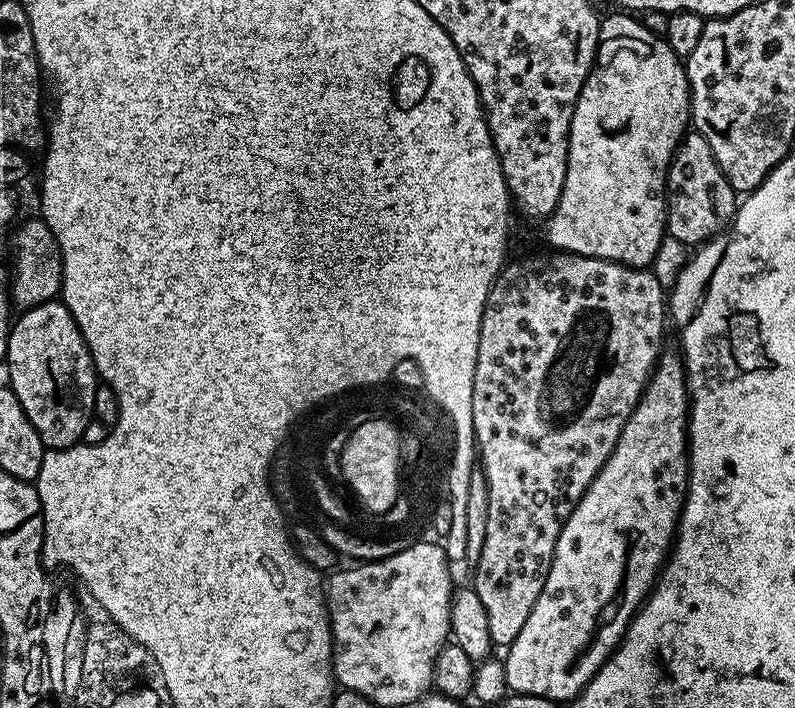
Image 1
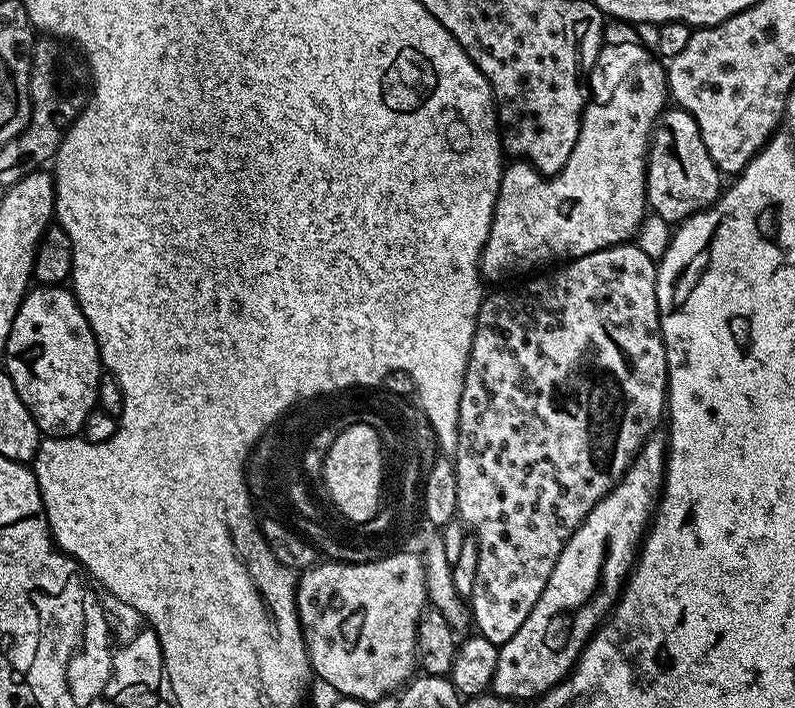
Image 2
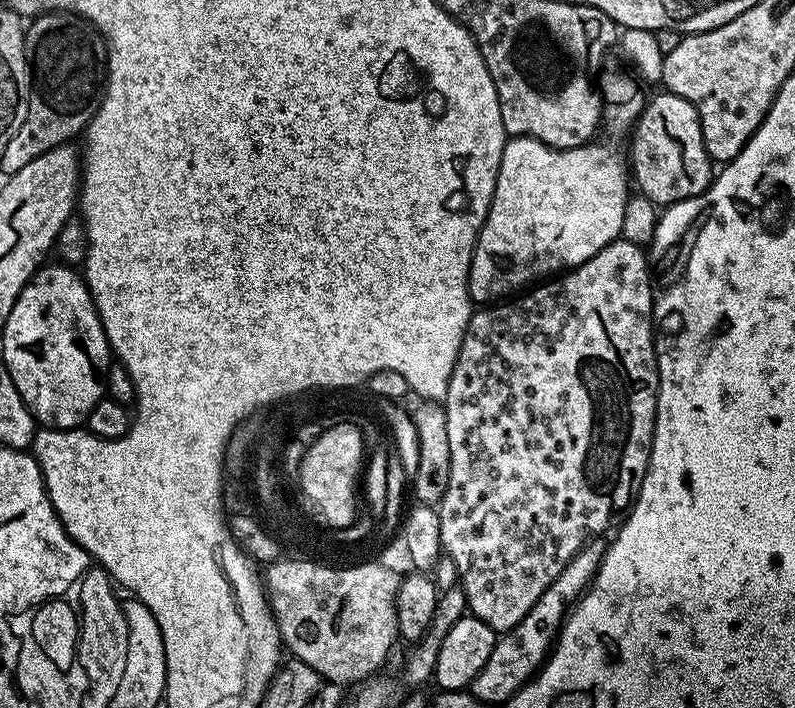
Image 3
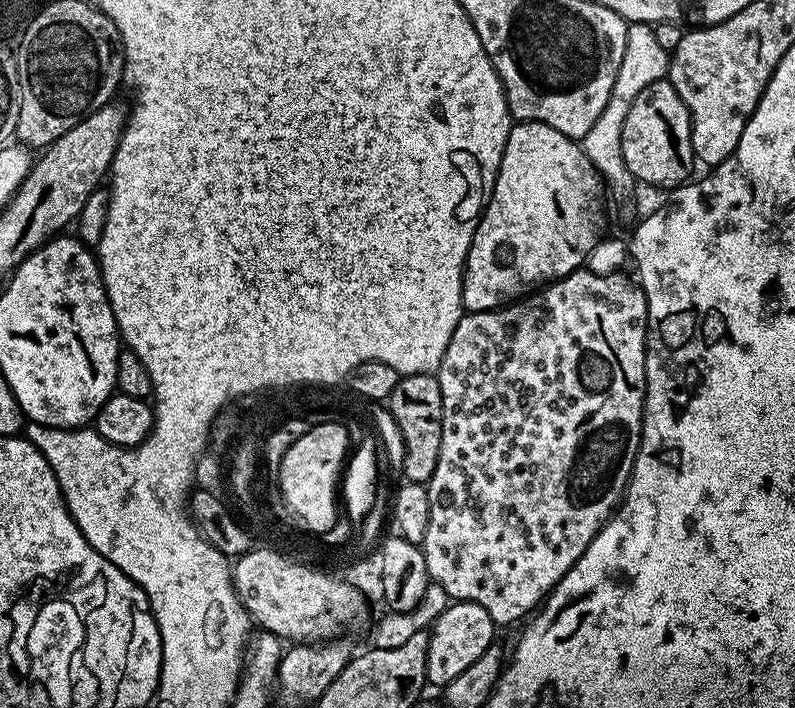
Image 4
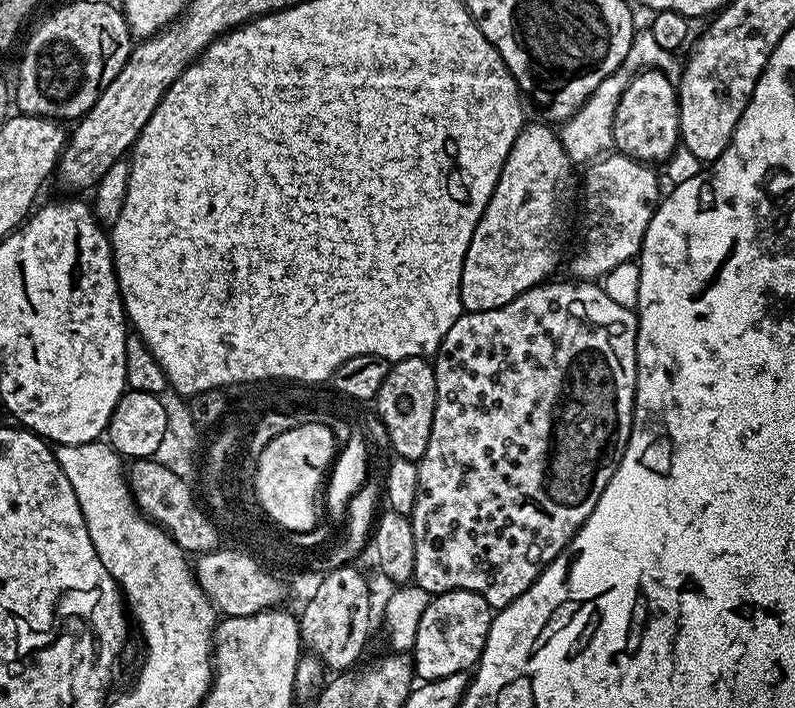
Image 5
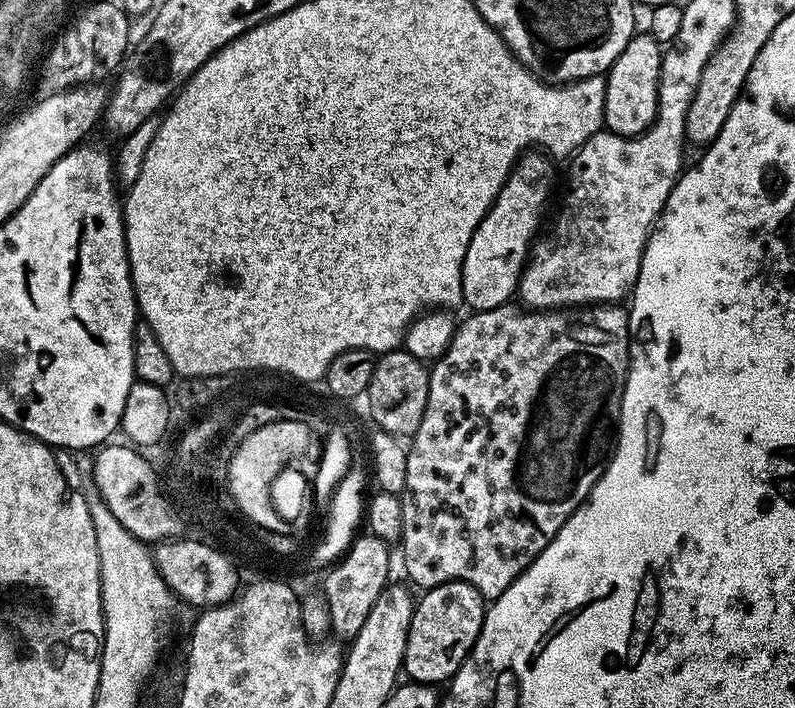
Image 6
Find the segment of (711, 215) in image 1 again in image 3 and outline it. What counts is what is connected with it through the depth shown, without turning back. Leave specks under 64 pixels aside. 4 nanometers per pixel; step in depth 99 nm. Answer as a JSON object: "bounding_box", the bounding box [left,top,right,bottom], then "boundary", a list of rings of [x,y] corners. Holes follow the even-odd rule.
{"bounding_box":[630,90,714,206],"boundary":[[[660,90],[660,93],[656,97],[649,99],[645,103],[644,108],[640,111],[640,117],[636,119],[634,127],[631,129],[630,137],[632,136],[632,160],[630,156],[630,176],[638,187],[639,195],[644,196],[649,200],[650,203],[655,206],[667,206],[669,204],[677,204],[682,202],[686,198],[694,198],[698,194],[702,194],[707,190],[709,184],[712,183],[714,179],[714,161],[711,156],[709,156],[706,146],[704,145],[704,135],[702,134],[702,126],[700,125],[700,115],[698,110],[694,105],[691,104],[686,98],[682,98],[678,94],[669,92],[667,90]]]}

